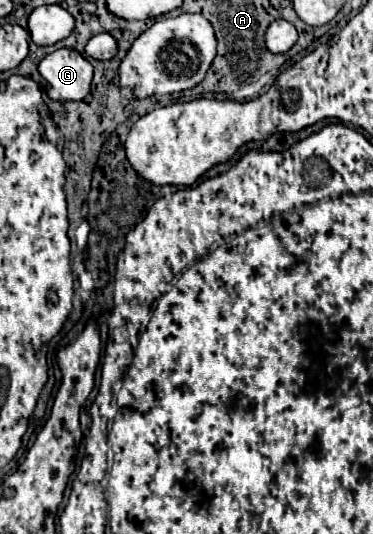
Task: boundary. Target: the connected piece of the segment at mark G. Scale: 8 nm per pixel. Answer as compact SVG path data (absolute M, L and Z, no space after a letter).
M57 49L39 63L47 81L47 95L55 101L79 101L89 93L93 65L75 49Z

